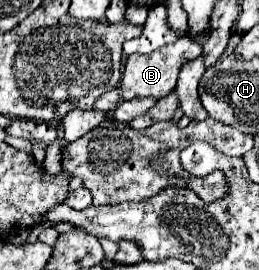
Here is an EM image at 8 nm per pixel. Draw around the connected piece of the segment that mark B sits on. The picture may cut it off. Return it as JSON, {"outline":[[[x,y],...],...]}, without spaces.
{"outline":[[[178,37],[176,43],[170,43],[170,45],[164,45],[162,49],[156,49],[148,55],[130,55],[126,65],[124,65],[124,73],[122,73],[122,79],[120,79],[120,95],[122,99],[134,99],[134,97],[152,97],[152,99],[160,99],[164,95],[168,95],[174,85],[176,85],[176,79],[178,79],[178,71],[180,67],[198,57],[202,53],[202,47],[194,41],[194,39],[188,39],[188,37]]]}

